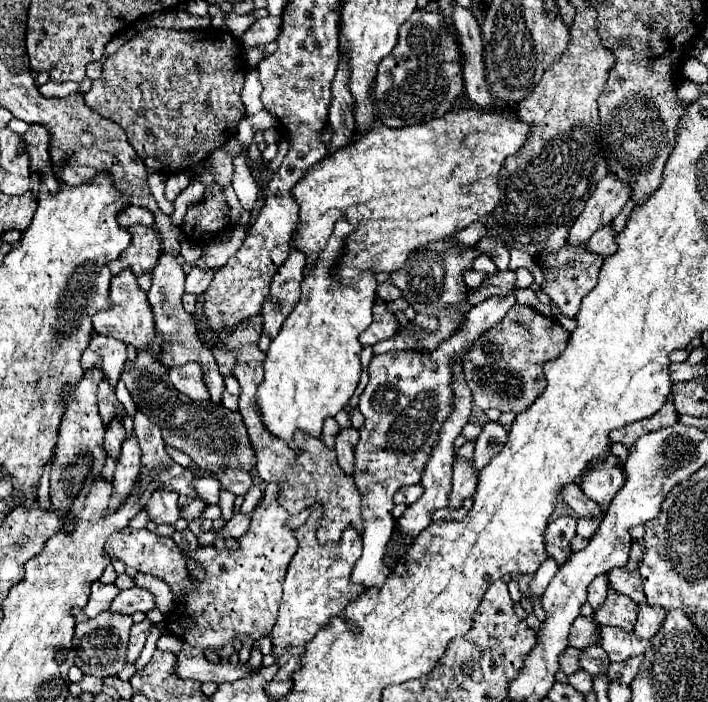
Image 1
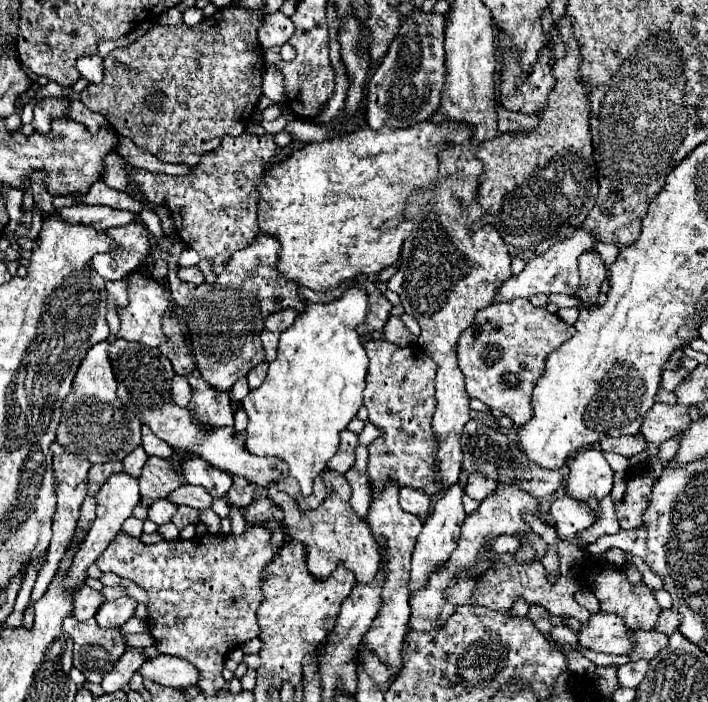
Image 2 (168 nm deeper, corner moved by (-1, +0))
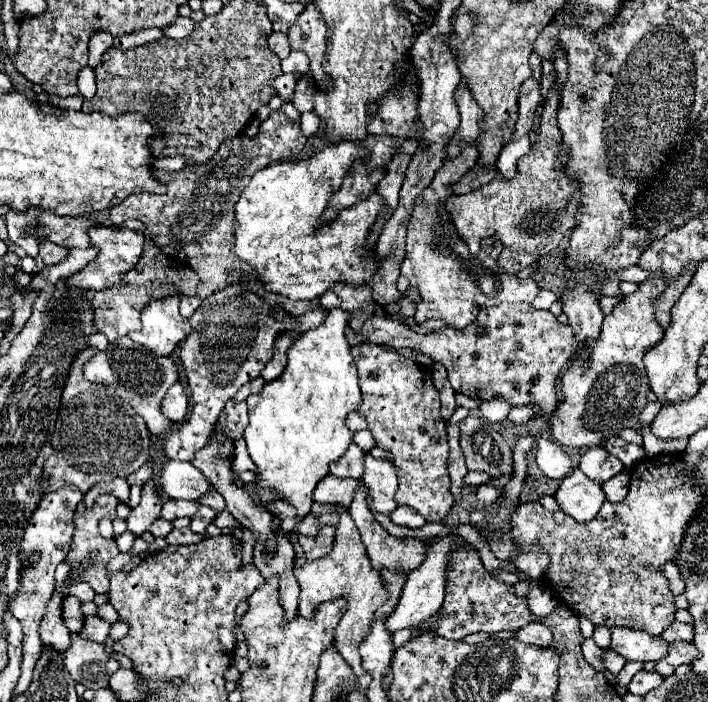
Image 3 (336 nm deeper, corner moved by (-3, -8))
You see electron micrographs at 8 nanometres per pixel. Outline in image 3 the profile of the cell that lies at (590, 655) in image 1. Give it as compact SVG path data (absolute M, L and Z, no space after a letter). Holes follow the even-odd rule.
M530 622L526 628L516 632L516 638L522 640L524 644L534 644L540 648L550 648L550 628L546 628L546 624L542 622Z

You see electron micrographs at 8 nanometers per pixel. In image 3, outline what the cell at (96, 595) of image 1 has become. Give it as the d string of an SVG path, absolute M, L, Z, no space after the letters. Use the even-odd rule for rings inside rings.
M66 596L62 604L62 616L70 632L80 632L84 624L84 614L82 614L82 602L76 596Z

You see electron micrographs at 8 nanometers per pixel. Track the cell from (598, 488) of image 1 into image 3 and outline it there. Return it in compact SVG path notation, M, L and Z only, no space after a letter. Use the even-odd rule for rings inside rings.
M580 468L570 472L554 494L562 512L572 516L576 522L592 520L606 500L602 484L590 480Z

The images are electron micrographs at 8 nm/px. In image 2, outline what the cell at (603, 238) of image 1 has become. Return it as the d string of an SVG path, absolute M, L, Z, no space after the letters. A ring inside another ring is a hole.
M596 252L580 254L578 270L580 270L580 286L572 296L578 298L584 308L592 308L598 302L600 284L606 280L606 268L600 254Z

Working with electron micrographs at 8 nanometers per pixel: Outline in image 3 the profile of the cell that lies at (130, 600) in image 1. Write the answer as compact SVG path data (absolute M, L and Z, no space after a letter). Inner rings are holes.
M86 616L86 622L84 622L80 636L104 644L108 640L110 628L112 628L112 622L108 622L108 620L104 620L100 616Z

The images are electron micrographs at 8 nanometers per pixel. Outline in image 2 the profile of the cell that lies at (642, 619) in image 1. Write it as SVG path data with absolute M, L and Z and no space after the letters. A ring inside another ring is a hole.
M662 610L660 614L660 620L656 622L656 628L658 632L664 632L664 634L672 634L678 630L678 624L680 624L680 616L674 612L674 610Z

